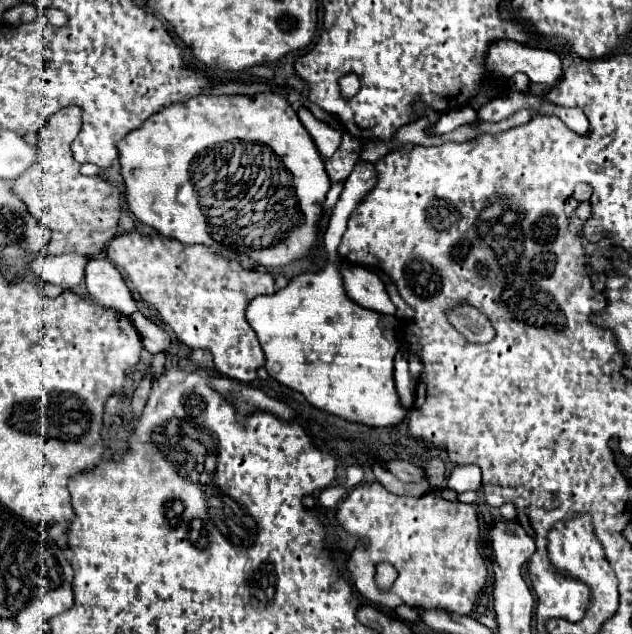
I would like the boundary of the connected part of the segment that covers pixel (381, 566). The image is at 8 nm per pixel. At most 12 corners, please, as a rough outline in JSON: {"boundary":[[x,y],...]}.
{"boundary":[[377,563],[375,583],[381,591],[389,591],[397,579],[391,563]]}

